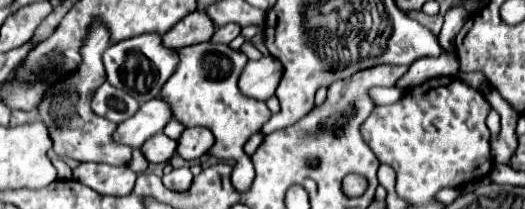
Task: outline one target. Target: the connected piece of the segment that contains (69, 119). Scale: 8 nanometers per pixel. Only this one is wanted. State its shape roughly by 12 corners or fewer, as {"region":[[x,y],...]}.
{"region":[[94,20],[82,64],[38,104],[52,150],[80,162],[128,164],[116,124],[90,108],[106,82],[108,26]]}

